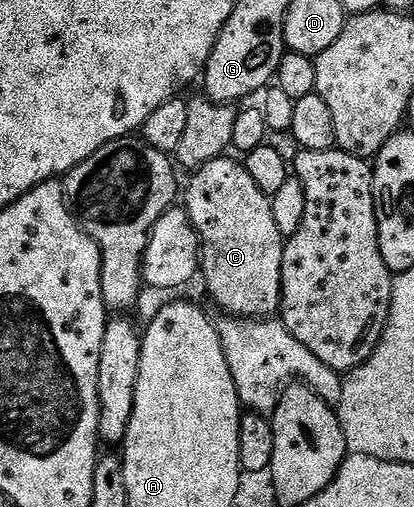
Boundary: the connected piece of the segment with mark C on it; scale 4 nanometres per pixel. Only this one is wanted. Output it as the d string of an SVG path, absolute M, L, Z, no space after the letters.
M224 155L213 159L209 163L205 163L200 169L194 170L190 174L191 182L185 185L185 193L187 189L187 202L185 208L189 219L193 223L193 227L199 236L199 267L201 270L201 281L207 284L207 293L219 305L227 308L226 312L231 315L241 317L253 317L256 319L267 319L272 315L279 313L279 300L281 299L281 259L283 258L283 247L285 238L281 235L281 231L277 231L277 222L273 219L273 207L268 194L261 191L261 187L257 187L257 183L253 183L253 175L249 175L246 164L242 160L236 159L231 155Z

